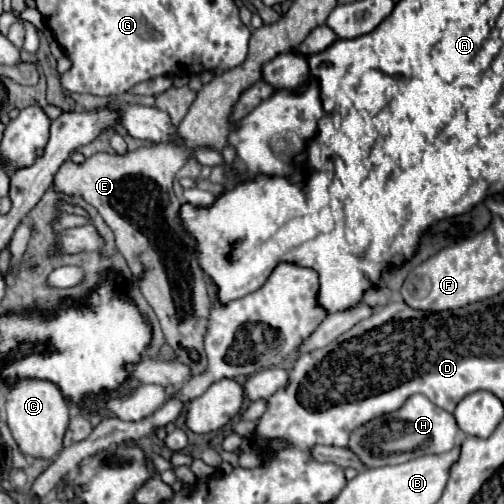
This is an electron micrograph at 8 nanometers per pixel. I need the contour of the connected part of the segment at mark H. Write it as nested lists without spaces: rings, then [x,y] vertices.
[[[414,394],[406,400],[406,404],[400,410],[388,416],[380,416],[368,422],[364,428],[354,430],[348,448],[356,452],[368,468],[378,468],[388,464],[402,464],[418,456],[446,454],[454,448],[456,440],[458,440],[458,424],[454,420],[454,414],[438,408],[426,396]]]

